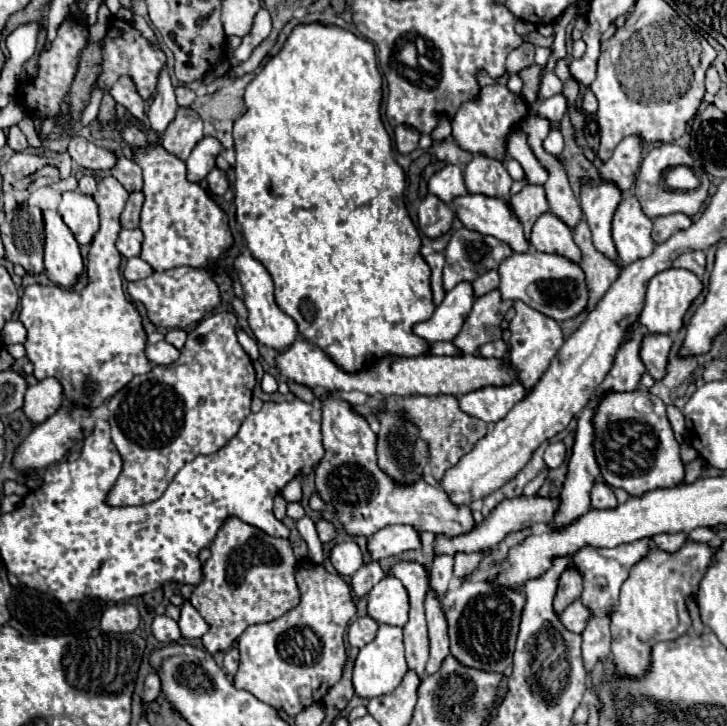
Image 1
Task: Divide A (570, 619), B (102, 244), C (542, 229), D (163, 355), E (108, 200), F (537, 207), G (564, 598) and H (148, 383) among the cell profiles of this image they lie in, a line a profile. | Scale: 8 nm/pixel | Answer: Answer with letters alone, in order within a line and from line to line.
A
B E
C
D
F
G
H

